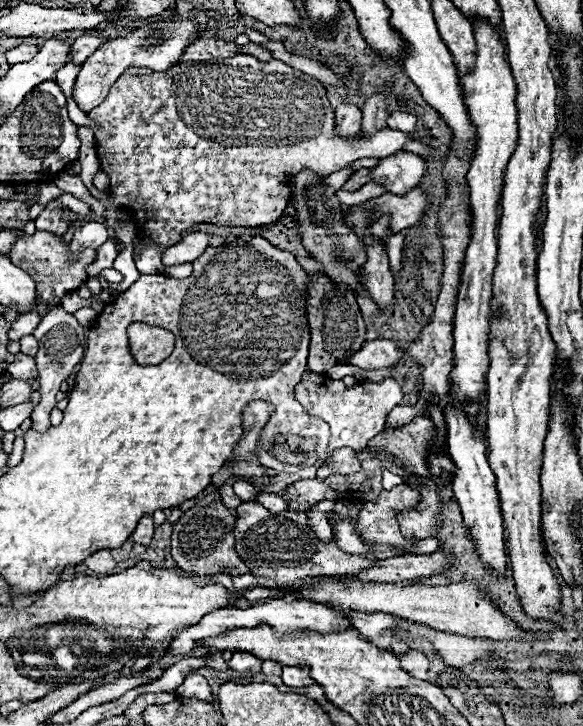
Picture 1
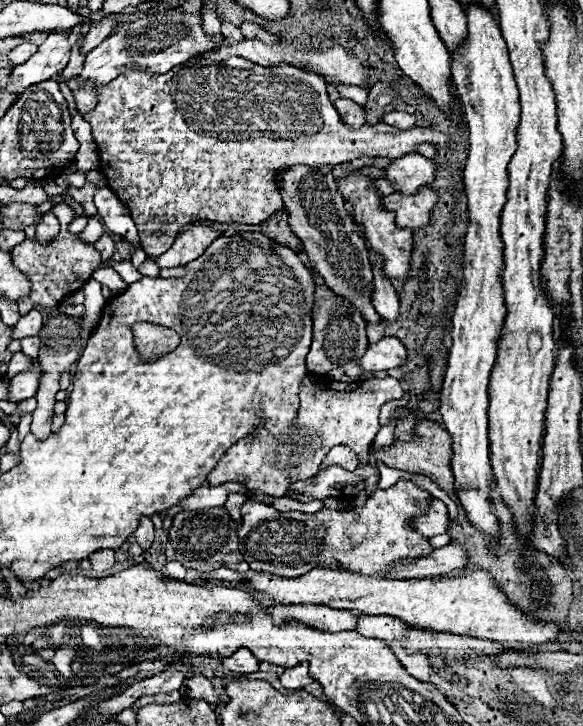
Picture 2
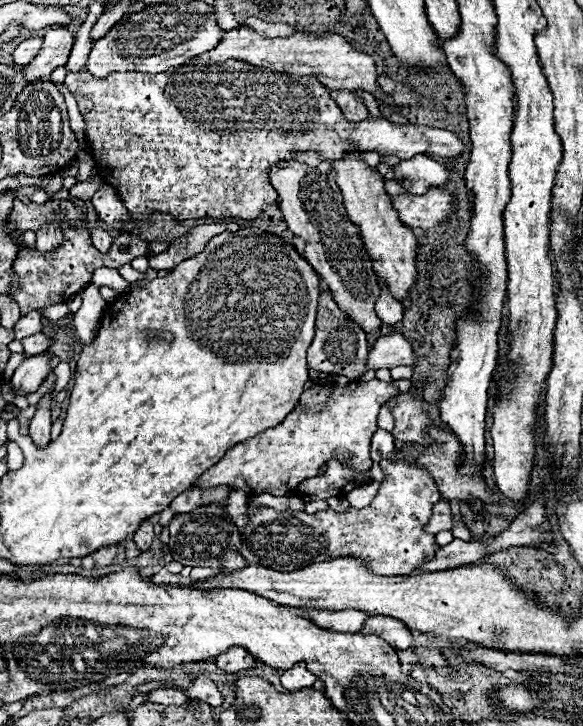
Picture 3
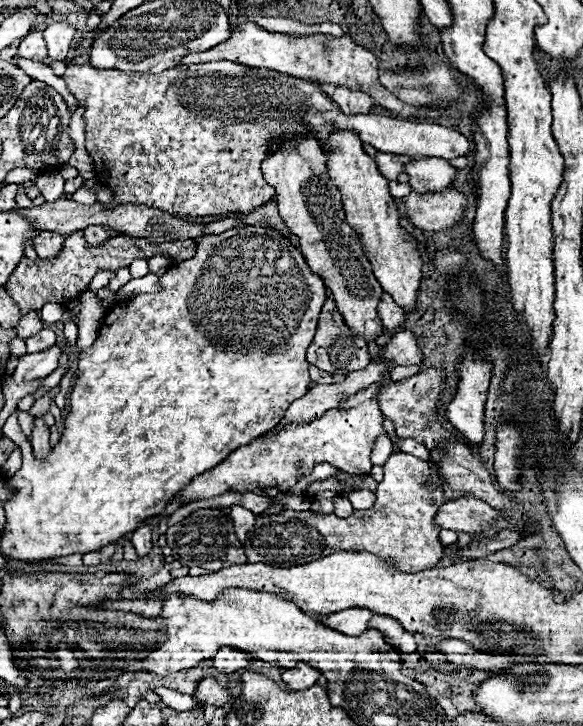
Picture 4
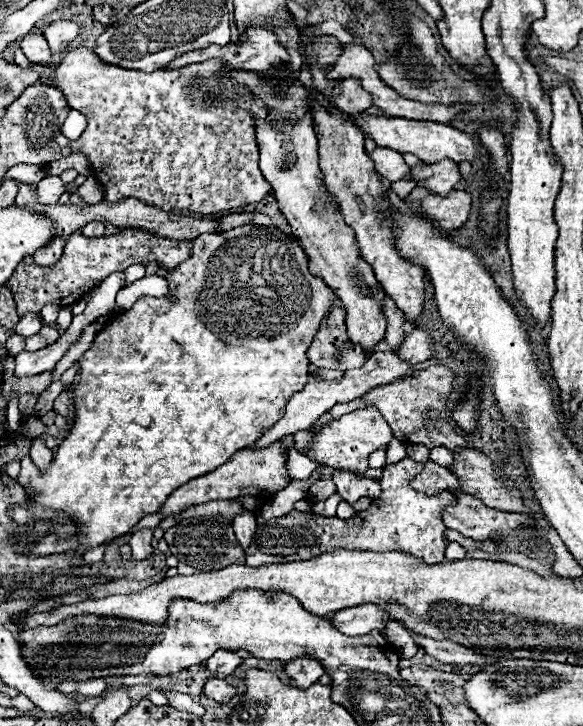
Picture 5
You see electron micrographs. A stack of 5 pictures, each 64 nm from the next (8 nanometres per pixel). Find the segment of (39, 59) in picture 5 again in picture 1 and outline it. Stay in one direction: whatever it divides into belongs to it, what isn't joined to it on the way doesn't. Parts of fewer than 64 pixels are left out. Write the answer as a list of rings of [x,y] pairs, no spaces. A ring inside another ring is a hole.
[[[20,44],[12,50],[6,52],[6,60],[8,64],[18,64],[18,62],[26,62],[26,60],[32,60],[38,52],[38,46],[32,46],[32,44]]]

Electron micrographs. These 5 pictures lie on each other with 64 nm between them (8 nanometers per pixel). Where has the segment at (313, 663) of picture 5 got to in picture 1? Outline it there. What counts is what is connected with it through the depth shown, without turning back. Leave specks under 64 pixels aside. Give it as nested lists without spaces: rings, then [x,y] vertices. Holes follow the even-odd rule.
[[[282,666],[282,680],[286,686],[294,686],[294,688],[302,688],[302,686],[310,686],[314,684],[314,680],[310,678],[308,668],[290,668],[290,666]]]

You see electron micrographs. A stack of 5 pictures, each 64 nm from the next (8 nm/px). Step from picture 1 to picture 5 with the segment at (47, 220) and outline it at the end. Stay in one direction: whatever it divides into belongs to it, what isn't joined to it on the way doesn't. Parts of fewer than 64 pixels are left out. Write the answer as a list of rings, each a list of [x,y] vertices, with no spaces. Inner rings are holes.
[[[54,236],[54,240],[50,240],[50,244],[38,248],[38,252],[34,252],[34,262],[40,266],[50,266],[58,260],[58,256],[62,256],[66,238],[64,236]]]

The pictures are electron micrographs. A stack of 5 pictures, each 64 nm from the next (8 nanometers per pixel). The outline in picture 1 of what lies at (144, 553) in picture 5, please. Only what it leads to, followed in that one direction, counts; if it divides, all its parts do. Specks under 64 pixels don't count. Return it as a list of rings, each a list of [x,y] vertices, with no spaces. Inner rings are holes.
[[[146,514],[146,516],[140,518],[140,522],[138,522],[132,538],[134,538],[134,542],[148,546],[150,540],[152,540],[152,534],[154,534],[154,520],[152,520],[152,516]]]

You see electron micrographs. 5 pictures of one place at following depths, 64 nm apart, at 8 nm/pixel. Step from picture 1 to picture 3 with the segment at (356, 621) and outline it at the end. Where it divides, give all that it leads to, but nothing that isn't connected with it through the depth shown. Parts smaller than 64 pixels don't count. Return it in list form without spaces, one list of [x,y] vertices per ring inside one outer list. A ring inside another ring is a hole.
[[[368,616],[362,624],[362,632],[374,632],[376,636],[382,636],[388,644],[406,650],[412,646],[412,634],[410,630],[390,616]]]

